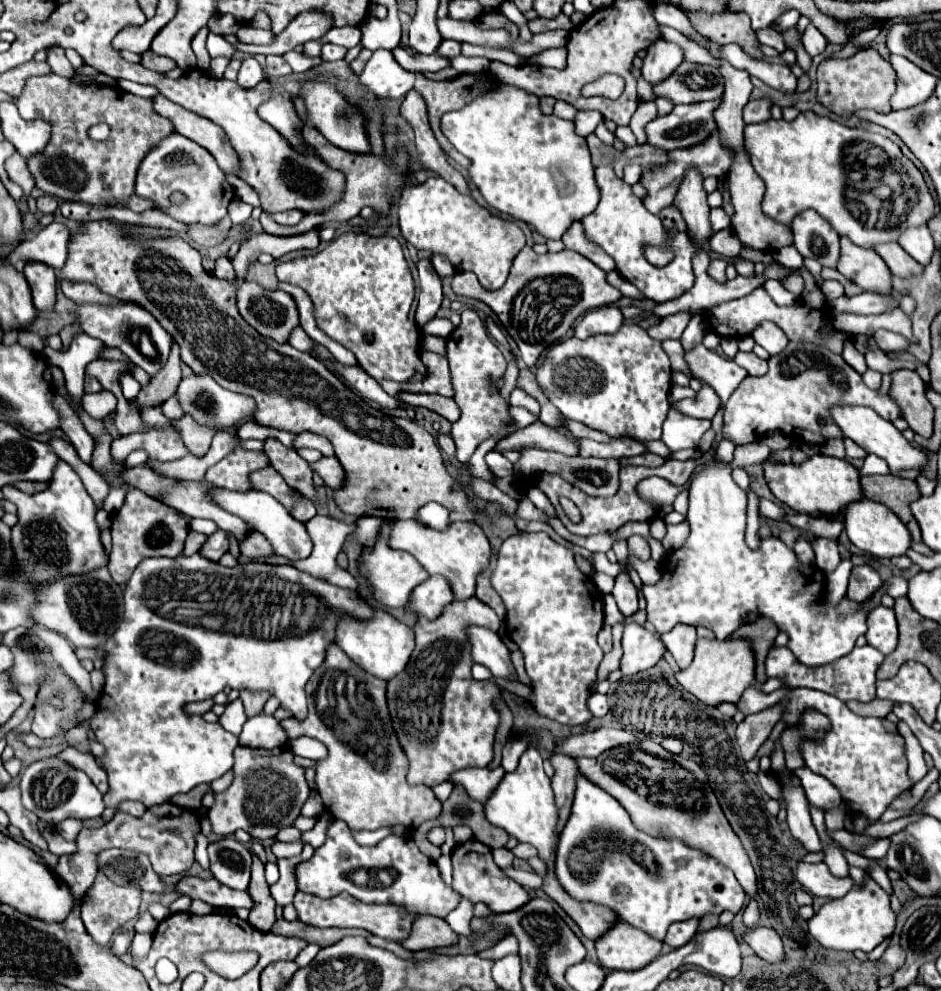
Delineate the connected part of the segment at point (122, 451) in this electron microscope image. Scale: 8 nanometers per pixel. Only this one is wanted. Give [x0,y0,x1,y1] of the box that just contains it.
[112,405,188,461]

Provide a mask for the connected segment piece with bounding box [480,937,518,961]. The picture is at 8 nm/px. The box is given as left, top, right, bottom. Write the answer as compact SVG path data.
M506 937L498 945L494 945L492 949L482 951L480 957L486 957L486 959L494 959L496 961L496 959L506 957L506 955L512 955L512 953L518 953L518 941L516 941L516 937Z

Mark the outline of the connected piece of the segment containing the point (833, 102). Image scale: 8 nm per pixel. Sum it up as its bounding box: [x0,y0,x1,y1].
[816,49,896,117]

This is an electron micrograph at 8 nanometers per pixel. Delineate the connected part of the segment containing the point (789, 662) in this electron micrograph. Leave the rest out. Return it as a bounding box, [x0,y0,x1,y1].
[766,645,884,701]

